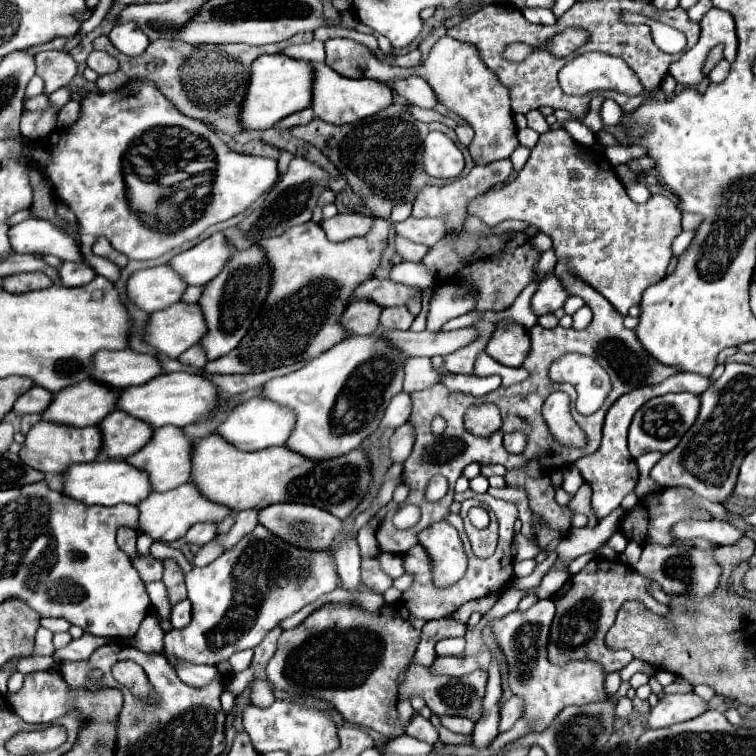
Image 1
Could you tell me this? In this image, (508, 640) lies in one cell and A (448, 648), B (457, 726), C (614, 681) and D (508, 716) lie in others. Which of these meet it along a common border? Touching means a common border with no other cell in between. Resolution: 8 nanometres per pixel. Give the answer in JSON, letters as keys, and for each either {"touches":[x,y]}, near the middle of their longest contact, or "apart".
{"A":"apart","B":"apart","C":{"touches":[604,686]},"D":{"touches":[522,701]}}

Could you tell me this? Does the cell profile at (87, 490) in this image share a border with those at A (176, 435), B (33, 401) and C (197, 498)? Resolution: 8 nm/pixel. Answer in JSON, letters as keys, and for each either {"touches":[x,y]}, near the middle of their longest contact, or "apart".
{"A":{"touches":[143,470]},"B":"apart","C":{"touches":[145,498]}}

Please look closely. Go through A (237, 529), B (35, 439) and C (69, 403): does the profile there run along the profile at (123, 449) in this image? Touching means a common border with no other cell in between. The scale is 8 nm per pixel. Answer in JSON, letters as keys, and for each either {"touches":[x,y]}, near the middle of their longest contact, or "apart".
{"A":"apart","B":{"touches":[102,440]},"C":{"touches":[106,416]}}

